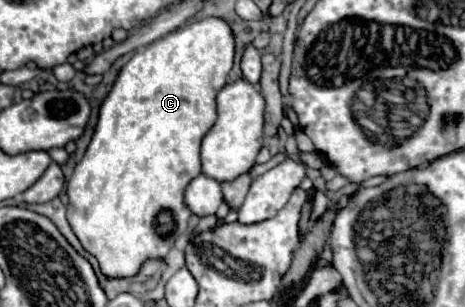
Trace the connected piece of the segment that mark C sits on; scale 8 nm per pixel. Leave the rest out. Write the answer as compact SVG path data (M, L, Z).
M206 17L206 19L194 21L188 27L174 29L168 35L160 37L158 41L152 41L144 49L136 51L134 57L120 69L120 73L118 73L118 77L112 85L112 91L102 101L102 107L100 107L100 113L98 113L98 123L96 123L94 135L90 139L90 145L88 145L82 161L74 167L74 173L72 173L72 177L66 185L66 193L68 193L68 199L70 199L66 215L68 215L70 227L76 233L76 237L80 239L80 243L84 245L84 249L90 251L98 259L100 269L106 277L132 277L132 275L136 275L140 265L146 259L162 259L168 253L168 249L174 245L178 235L188 229L188 217L192 213L184 205L184 199L182 199L184 189L196 175L200 175L200 141L208 133L212 123L216 121L216 93L226 85L232 65L234 65L234 33L232 33L232 27L222 17Z

